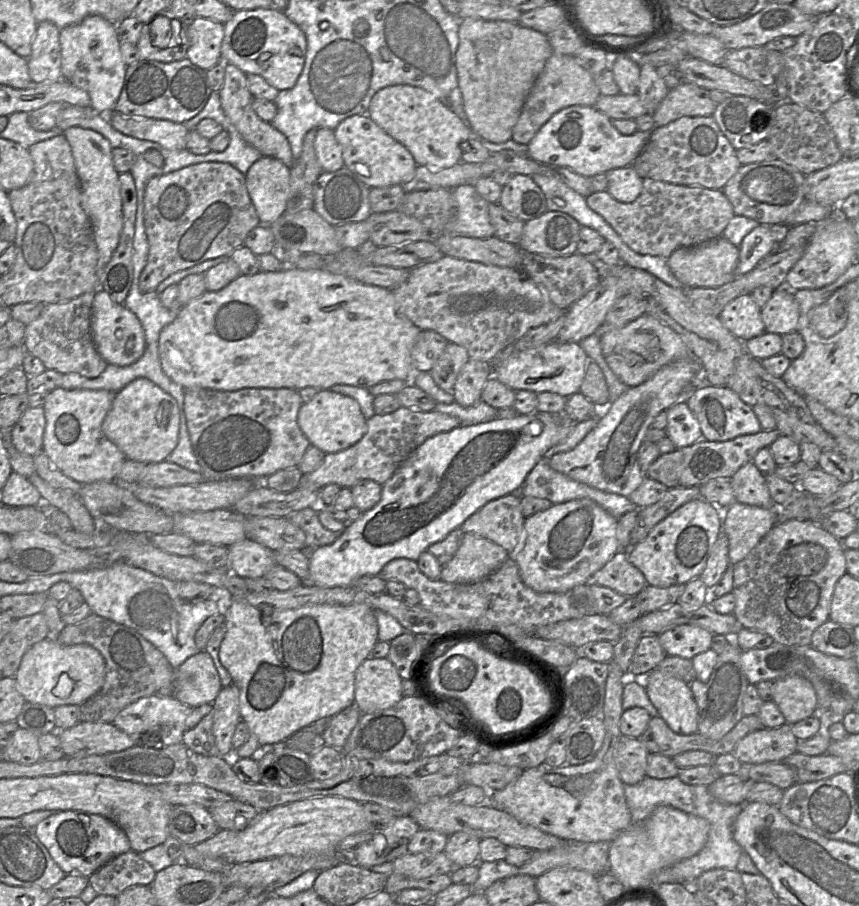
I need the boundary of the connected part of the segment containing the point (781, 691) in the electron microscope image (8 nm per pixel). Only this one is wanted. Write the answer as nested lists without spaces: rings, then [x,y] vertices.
[[[787,676],[773,682],[773,700],[785,721],[793,725],[817,713],[813,685],[800,676]]]

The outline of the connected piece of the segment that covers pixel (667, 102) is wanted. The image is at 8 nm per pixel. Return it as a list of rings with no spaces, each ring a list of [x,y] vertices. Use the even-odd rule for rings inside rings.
[[[683,81],[668,91],[652,114],[655,127],[667,125],[684,116],[712,116],[717,104],[709,97],[708,90]]]

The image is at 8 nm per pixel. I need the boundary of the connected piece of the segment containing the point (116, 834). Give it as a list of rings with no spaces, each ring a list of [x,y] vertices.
[[[73,810],[54,812],[40,821],[33,831],[66,875],[89,877],[112,859],[131,850],[126,833],[115,822],[98,814]]]

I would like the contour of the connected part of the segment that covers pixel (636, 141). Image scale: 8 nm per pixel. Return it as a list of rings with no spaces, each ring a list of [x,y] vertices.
[[[572,105],[556,112],[527,144],[527,156],[553,168],[566,167],[585,177],[632,165],[652,131],[621,134],[612,120],[594,106]]]

